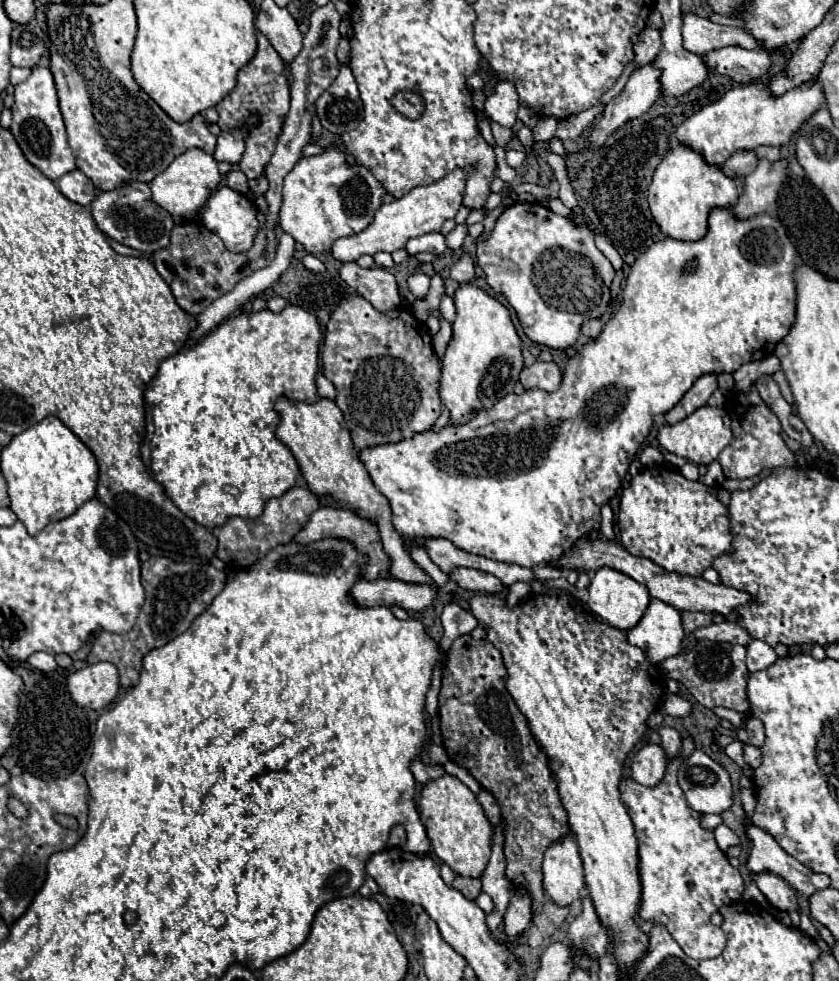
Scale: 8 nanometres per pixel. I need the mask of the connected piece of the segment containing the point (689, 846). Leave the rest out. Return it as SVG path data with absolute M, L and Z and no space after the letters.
M689 733L683 735L679 755L669 759L659 785L645 787L631 777L623 777L619 791L639 843L641 899L637 919L665 925L685 955L693 959L713 959L725 949L725 933L711 923L711 915L723 905L741 901L745 887L741 873L729 865L725 853L715 843L713 831L701 827L701 813L693 811L685 803L685 795L681 795L677 769L693 749L695 739Z

